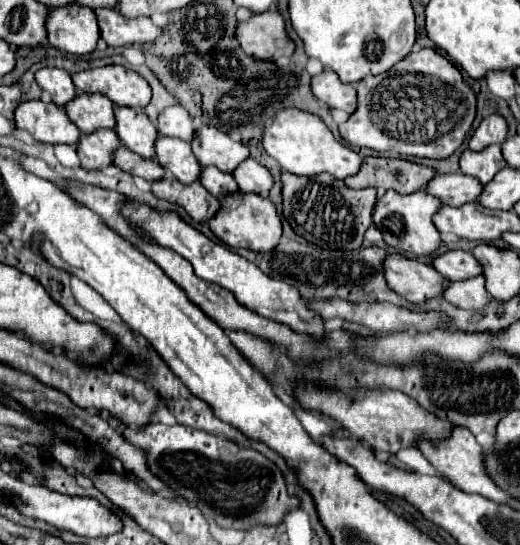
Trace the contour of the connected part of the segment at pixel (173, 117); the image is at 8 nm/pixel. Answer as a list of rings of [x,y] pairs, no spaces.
[[[174,104],[174,106],[168,106],[166,110],[162,110],[156,120],[156,128],[158,128],[158,134],[162,134],[162,136],[174,136],[174,138],[180,138],[186,142],[194,140],[192,118],[180,104]]]

